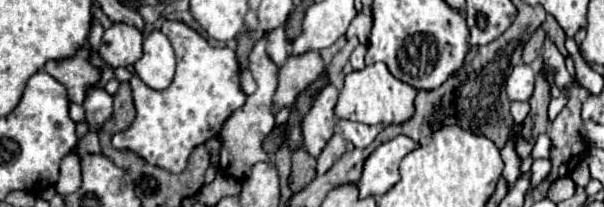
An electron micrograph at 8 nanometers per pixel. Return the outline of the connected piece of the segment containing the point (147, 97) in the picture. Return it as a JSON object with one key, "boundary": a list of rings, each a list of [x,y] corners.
{"boundary":[[[166,20],[162,32],[168,36],[178,56],[176,76],[164,90],[148,88],[136,74],[130,78],[136,118],[126,130],[112,136],[112,146],[122,152],[138,154],[152,166],[178,174],[186,168],[190,152],[198,144],[216,138],[228,116],[244,106],[246,94],[240,88],[240,70],[236,54],[230,48],[210,46],[184,22]]]}

